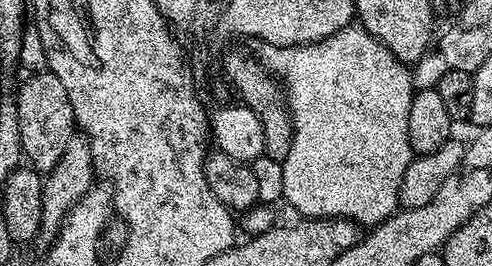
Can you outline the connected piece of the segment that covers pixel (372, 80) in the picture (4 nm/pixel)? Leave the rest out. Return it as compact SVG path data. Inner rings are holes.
M359 23L347 25L342 31L330 35L321 41L315 41L313 45L271 45L265 41L256 41L254 47L254 56L273 77L277 78L284 90L284 95L288 103L288 110L292 113L292 142L290 143L290 155L282 162L284 169L280 173L280 185L284 188L284 197L297 209L301 218L319 218L319 217L344 217L346 220L352 220L361 227L371 227L380 224L393 213L397 212L400 204L400 188L402 187L402 177L406 175L408 161L348 161L344 152L347 149L369 149L372 153L405 153L410 150L410 135L408 134L408 116L410 115L410 103L414 86L412 83L412 74L409 66L395 57L391 51L386 48L381 41L374 39ZM320 121L328 121L328 149L332 153L324 153L324 125Z

